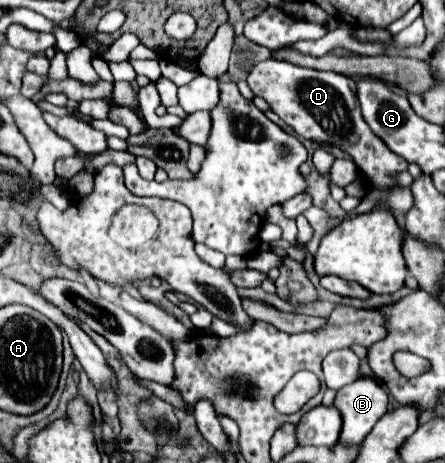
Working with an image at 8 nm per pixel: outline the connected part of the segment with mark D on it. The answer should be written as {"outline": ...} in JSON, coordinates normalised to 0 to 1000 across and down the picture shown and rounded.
{"outline":[[[604,125],[596,134],[582,134],[560,156],[555,181],[569,203],[587,207],[609,229],[609,238],[631,259],[640,259],[672,294],[703,307],[762,315],[766,324],[789,333],[829,402],[883,406],[888,393],[879,389],[879,376],[915,367],[915,346],[879,328],[870,311],[861,311],[861,302],[852,302],[852,294],[843,294],[829,268],[816,259],[807,242],[798,177],[784,164]]]}

